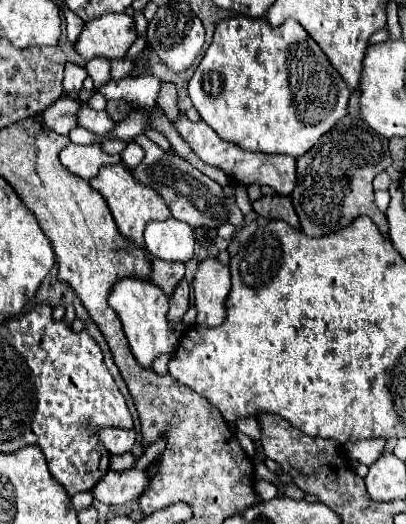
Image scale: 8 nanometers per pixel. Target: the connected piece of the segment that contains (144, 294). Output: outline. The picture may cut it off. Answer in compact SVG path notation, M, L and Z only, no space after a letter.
M123 279L121 283L115 285L115 289L109 295L109 305L117 311L125 337L129 341L131 353L135 355L135 361L151 369L153 361L163 355L163 353L173 353L177 347L177 335L169 331L169 321L167 321L167 297L159 287L155 287L149 281L139 281L139 279Z

